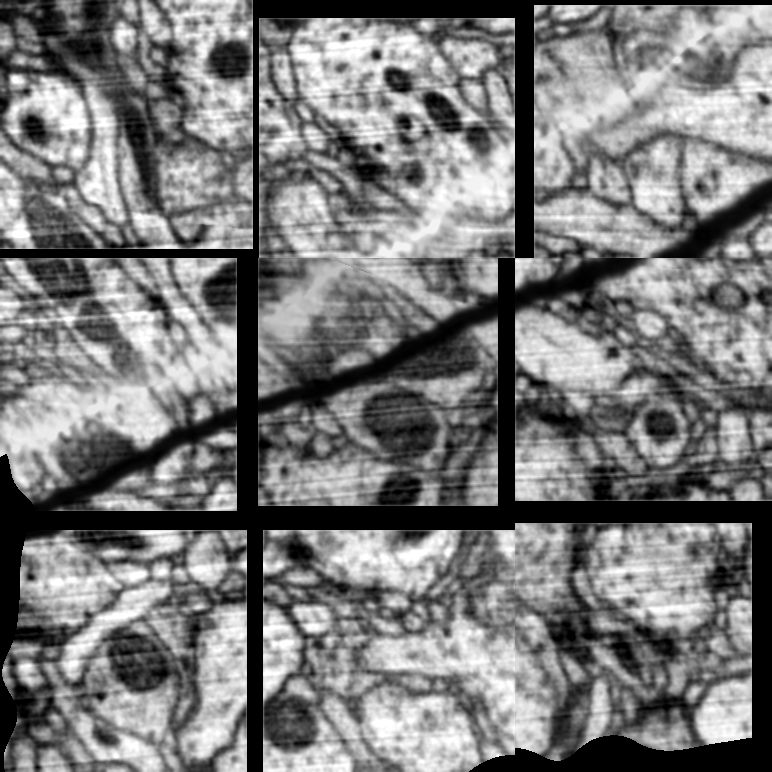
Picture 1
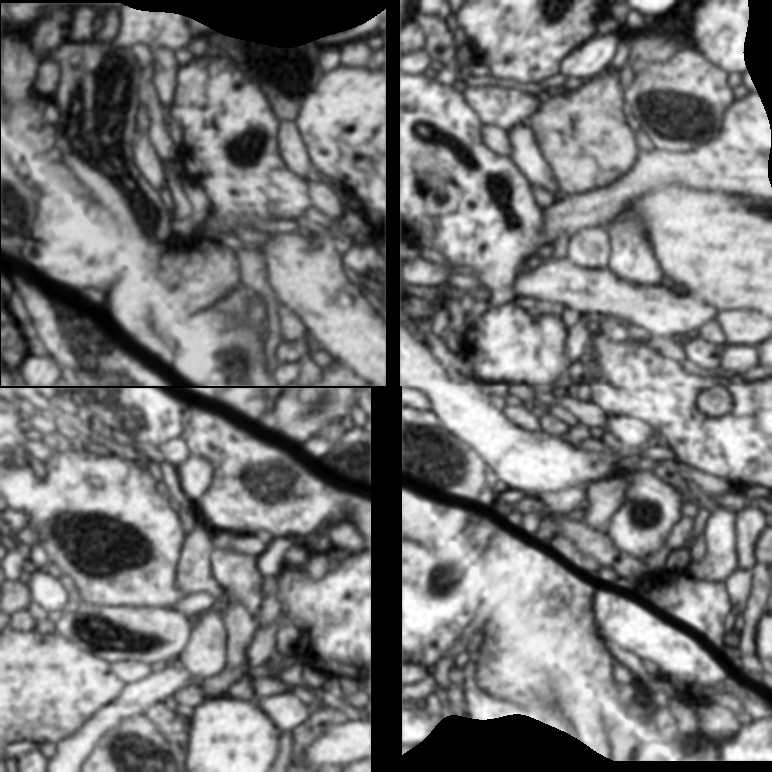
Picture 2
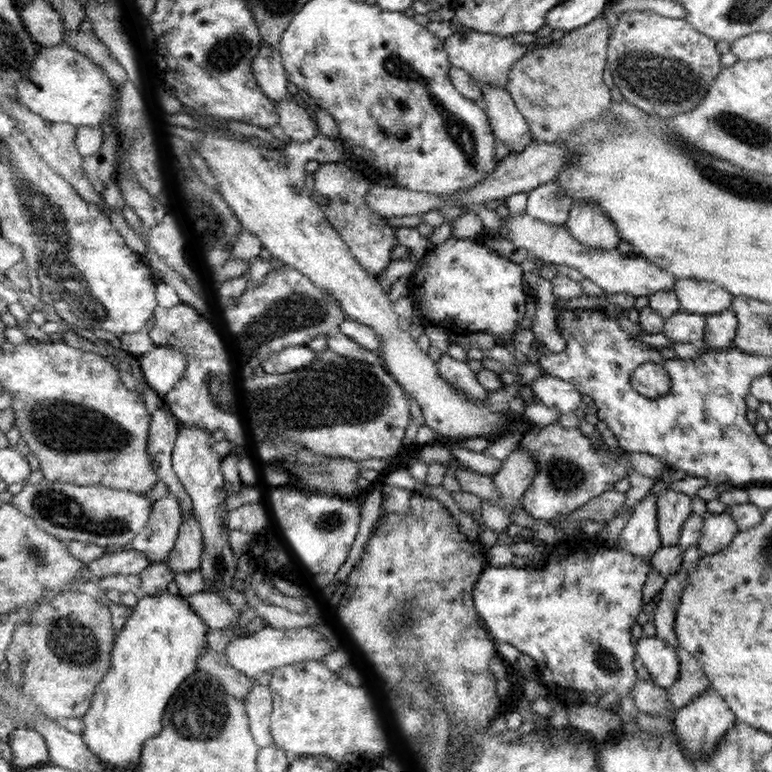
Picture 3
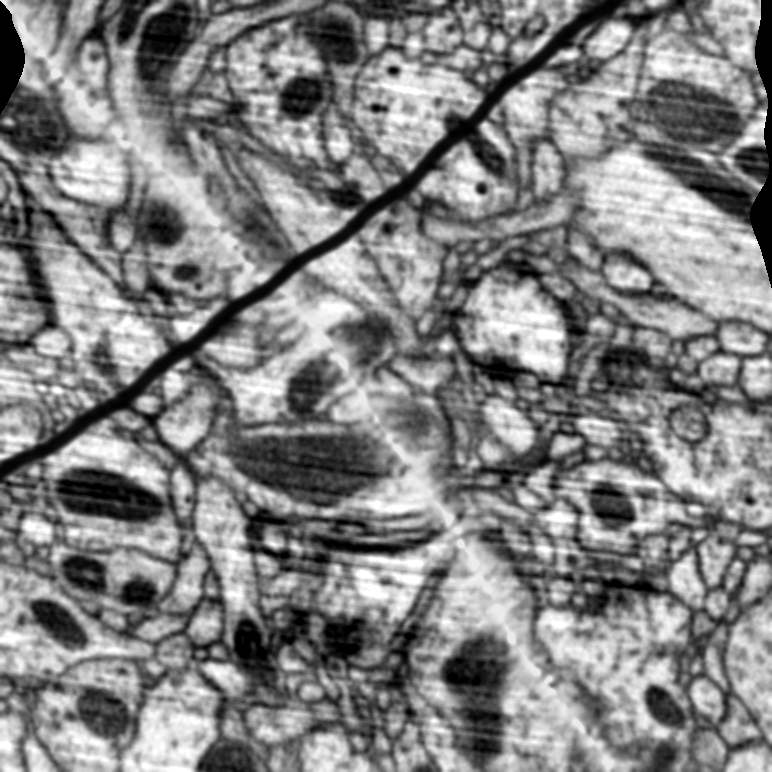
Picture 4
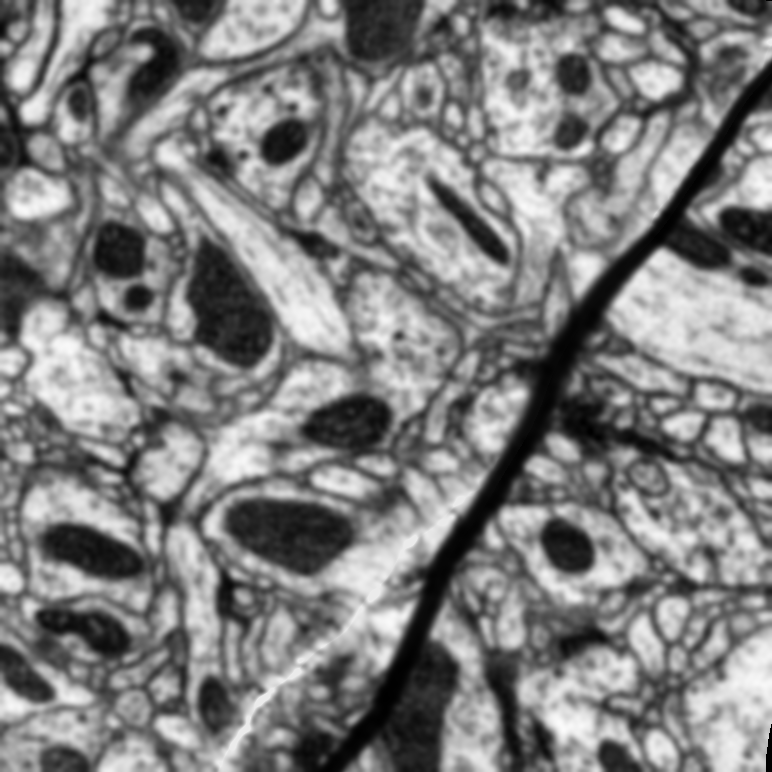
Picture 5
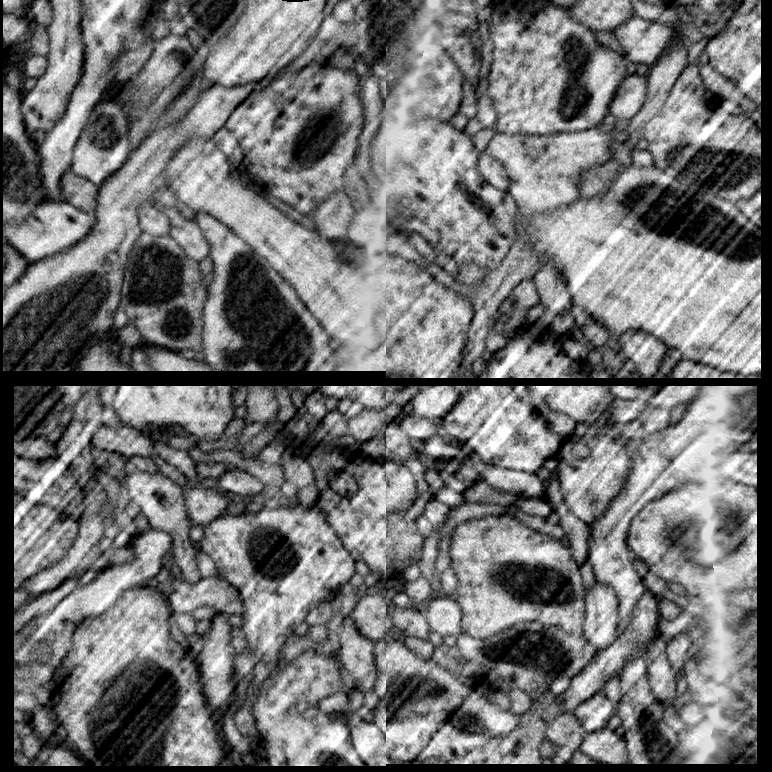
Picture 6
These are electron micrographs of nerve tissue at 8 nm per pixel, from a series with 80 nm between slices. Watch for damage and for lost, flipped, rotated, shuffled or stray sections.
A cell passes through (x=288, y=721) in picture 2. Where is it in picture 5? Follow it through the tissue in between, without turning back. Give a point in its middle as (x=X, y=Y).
(x=179, y=730)

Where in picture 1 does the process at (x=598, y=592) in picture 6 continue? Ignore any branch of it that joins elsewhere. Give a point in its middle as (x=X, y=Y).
(x=207, y=560)

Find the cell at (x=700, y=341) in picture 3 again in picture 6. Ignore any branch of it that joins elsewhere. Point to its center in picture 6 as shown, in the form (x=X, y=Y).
(x=371, y=424)

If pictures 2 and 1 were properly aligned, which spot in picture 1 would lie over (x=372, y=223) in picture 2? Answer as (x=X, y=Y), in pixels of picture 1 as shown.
(x=364, y=166)

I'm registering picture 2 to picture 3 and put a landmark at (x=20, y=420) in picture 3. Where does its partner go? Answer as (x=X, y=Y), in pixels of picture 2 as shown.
(x=61, y=545)

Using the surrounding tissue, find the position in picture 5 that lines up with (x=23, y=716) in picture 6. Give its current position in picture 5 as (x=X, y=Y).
(x=353, y=714)

